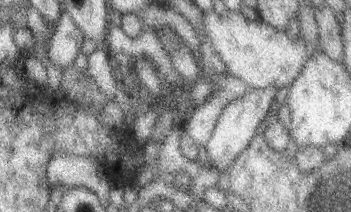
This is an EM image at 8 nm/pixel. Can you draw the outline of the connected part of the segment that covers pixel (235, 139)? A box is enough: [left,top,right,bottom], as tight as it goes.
[203,87,276,171]

